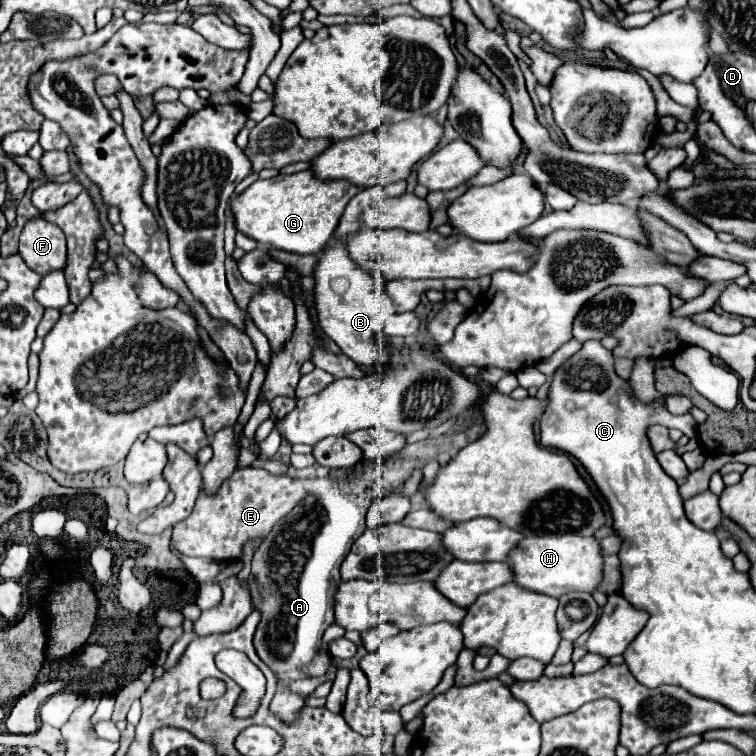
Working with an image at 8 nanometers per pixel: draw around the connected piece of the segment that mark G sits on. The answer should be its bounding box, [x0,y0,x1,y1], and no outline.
[230,170,360,254]

